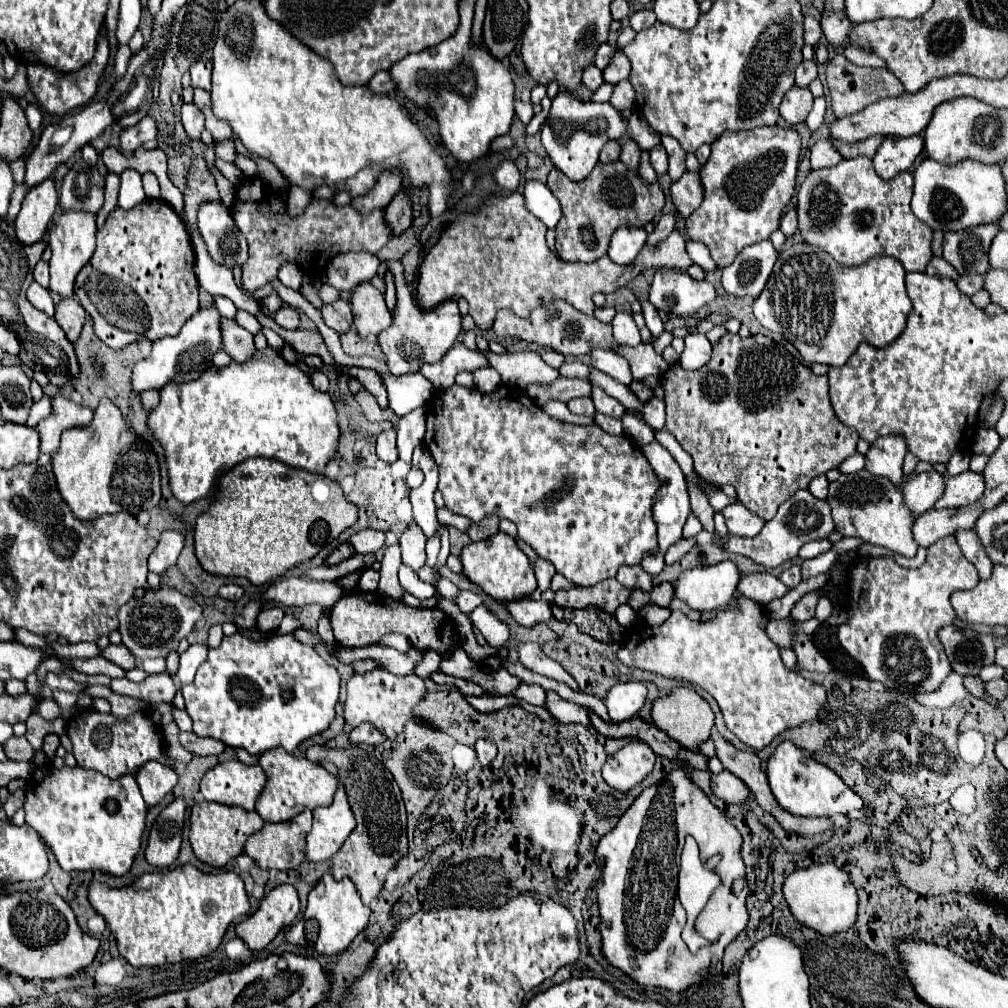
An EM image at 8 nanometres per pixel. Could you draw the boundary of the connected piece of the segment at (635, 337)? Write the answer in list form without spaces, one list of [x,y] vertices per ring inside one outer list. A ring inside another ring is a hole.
[[[616,312],[616,316],[612,318],[610,326],[612,326],[614,340],[616,340],[620,346],[638,346],[638,344],[642,342],[640,330],[638,330],[638,326],[634,324],[634,320],[632,320],[630,314],[626,314],[626,312]]]

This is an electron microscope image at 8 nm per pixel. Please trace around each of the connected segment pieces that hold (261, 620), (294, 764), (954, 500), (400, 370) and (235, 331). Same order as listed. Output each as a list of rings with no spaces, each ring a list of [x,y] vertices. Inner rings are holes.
[[[280,606],[264,608],[264,610],[258,614],[258,630],[268,632],[268,630],[278,628],[280,622],[282,622],[282,616],[284,616],[284,610],[282,610]]]
[[[282,748],[266,750],[258,762],[266,772],[266,786],[256,802],[256,812],[264,822],[286,822],[298,816],[302,810],[314,810],[318,806],[330,806],[338,786],[336,776],[306,756],[290,754]]]
[[[972,470],[960,472],[956,476],[946,478],[946,492],[934,504],[934,508],[960,508],[976,502],[984,494],[984,476]]]
[[[389,261],[388,270],[394,270],[396,281],[396,310],[392,314],[392,326],[382,330],[378,334],[378,346],[382,348],[386,356],[388,370],[392,374],[408,374],[408,372],[418,372],[422,364],[434,364],[442,360],[442,356],[454,346],[462,326],[462,316],[458,310],[456,300],[446,300],[440,306],[434,306],[432,310],[422,310],[416,302],[414,288],[412,284],[406,282],[404,268],[400,261]]]
[[[222,318],[222,334],[224,334],[222,350],[226,350],[232,356],[232,360],[246,362],[246,358],[250,358],[256,352],[254,336],[242,326],[238,326],[236,320]]]

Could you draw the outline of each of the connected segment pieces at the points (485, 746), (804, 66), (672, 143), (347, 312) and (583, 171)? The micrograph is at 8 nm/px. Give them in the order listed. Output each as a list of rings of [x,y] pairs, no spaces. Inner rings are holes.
[[[478,740],[474,744],[474,750],[476,750],[478,760],[480,760],[482,766],[488,766],[494,760],[494,756],[496,756],[496,746],[490,740]]]
[[[804,60],[796,68],[796,84],[798,86],[808,86],[816,76],[818,76],[818,72],[816,72],[816,62],[814,60]]]
[[[662,136],[662,146],[666,148],[668,160],[670,160],[668,174],[672,180],[678,180],[686,172],[686,152],[682,150],[680,142],[670,136]]]
[[[338,298],[332,304],[324,304],[320,312],[322,312],[322,320],[326,322],[326,326],[336,330],[338,334],[344,334],[350,328],[352,310],[350,310],[350,302],[348,300]]]
[[[558,92],[552,98],[552,106],[542,128],[542,144],[548,156],[552,158],[554,166],[562,170],[570,180],[576,180],[576,182],[586,178],[590,170],[598,164],[598,154],[602,146],[608,140],[618,140],[622,136],[634,138],[642,150],[652,150],[654,146],[660,144],[660,136],[654,134],[654,130],[650,130],[650,124],[640,114],[632,114],[630,122],[626,124],[610,102],[604,102],[604,104],[582,102],[574,94],[566,94],[566,92]]]

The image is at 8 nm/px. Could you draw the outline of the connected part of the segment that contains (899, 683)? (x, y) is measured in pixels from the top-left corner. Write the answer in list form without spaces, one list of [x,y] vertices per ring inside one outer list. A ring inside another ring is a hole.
[[[946,536],[932,544],[926,562],[914,570],[900,568],[892,558],[868,558],[856,562],[850,572],[850,622],[840,626],[842,648],[862,664],[870,680],[882,682],[888,688],[908,692],[938,690],[952,672],[936,636],[942,626],[956,620],[950,594],[954,590],[970,590],[980,580],[956,540]]]

